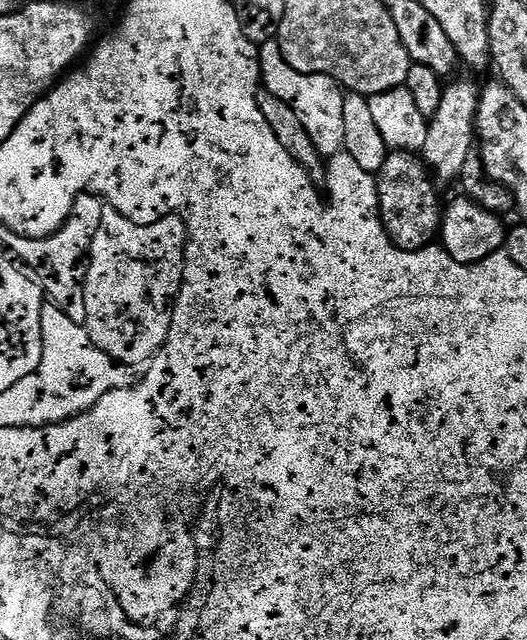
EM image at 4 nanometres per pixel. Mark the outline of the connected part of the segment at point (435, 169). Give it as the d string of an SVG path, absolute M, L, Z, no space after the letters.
M466 80L460 81L459 84L447 83L443 87L439 109L428 123L428 138L420 153L427 169L439 181L440 179L457 181L468 154L475 151L479 95L479 85L469 84Z

